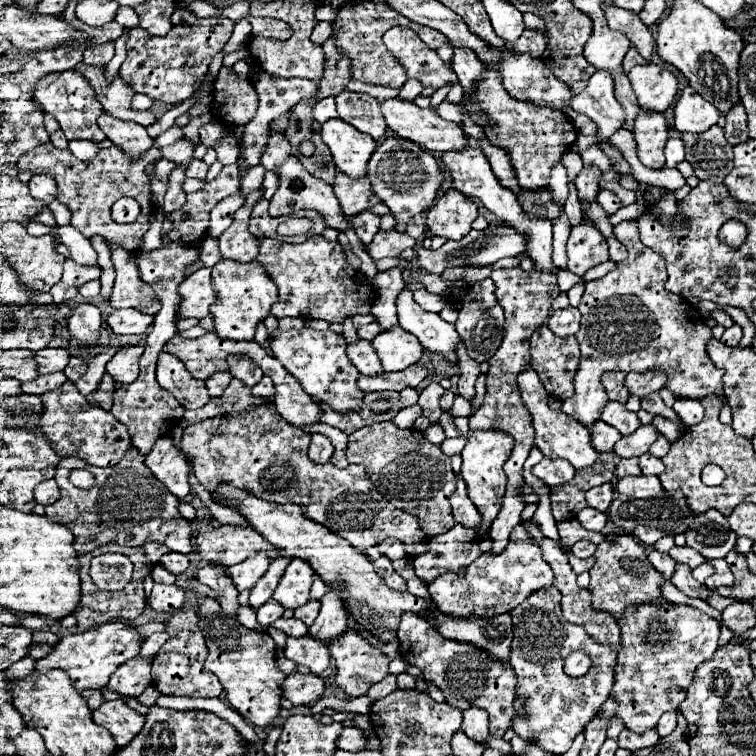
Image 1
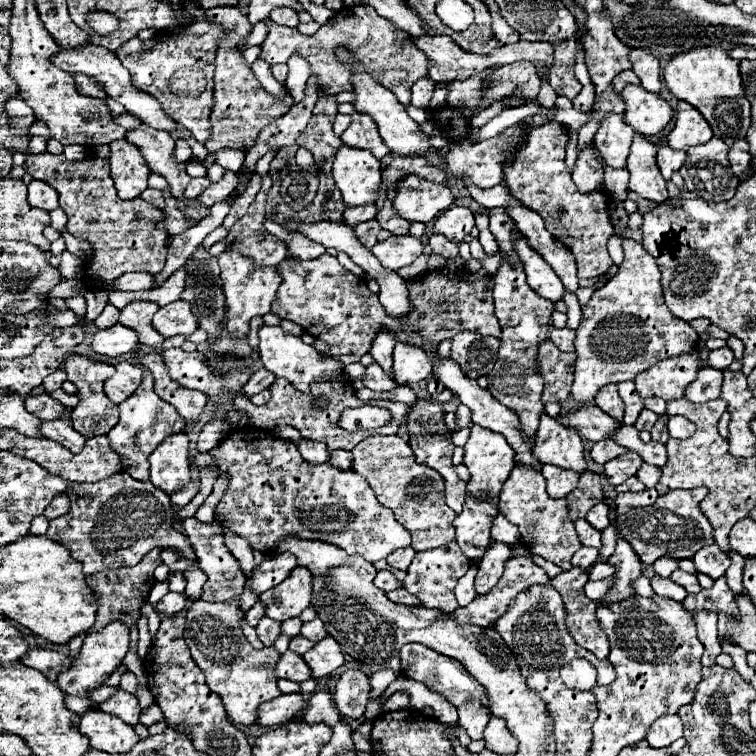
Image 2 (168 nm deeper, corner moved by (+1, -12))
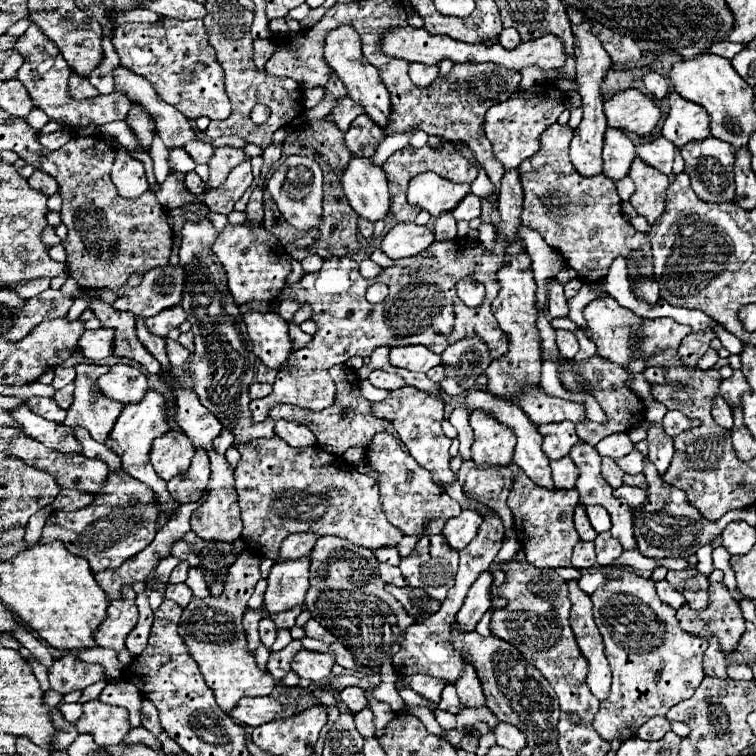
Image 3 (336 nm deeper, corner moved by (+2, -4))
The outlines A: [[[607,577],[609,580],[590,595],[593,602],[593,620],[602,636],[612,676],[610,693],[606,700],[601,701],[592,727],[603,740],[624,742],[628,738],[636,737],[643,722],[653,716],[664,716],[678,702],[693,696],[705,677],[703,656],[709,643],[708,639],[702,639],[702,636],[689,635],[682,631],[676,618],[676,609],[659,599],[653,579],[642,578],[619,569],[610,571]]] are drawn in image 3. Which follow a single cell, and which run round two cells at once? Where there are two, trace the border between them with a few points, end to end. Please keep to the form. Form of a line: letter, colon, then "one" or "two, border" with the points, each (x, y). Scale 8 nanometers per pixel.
A: one

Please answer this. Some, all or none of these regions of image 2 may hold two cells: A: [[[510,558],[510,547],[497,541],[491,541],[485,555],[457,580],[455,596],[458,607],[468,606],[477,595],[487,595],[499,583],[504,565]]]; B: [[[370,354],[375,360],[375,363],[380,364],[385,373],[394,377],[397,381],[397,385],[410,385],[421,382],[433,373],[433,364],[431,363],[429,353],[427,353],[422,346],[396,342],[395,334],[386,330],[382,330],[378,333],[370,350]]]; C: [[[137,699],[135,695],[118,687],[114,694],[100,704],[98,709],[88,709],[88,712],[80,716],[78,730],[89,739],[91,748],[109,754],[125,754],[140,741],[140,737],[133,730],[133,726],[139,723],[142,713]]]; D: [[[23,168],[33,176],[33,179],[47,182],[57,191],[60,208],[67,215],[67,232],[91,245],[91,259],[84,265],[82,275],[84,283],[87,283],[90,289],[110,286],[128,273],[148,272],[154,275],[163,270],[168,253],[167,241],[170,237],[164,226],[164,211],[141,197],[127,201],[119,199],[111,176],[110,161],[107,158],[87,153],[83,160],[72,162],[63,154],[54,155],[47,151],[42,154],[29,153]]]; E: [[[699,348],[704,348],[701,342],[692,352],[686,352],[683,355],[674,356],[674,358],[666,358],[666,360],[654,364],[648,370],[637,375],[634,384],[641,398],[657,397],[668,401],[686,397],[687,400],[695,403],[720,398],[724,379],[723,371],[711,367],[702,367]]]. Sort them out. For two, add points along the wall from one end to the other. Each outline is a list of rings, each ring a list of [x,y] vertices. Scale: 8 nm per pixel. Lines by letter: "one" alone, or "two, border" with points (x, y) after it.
A: two, border (478, 562), (478, 568), (473, 581), (474, 591), (477, 594)
B: two, border (396, 342), (391, 352), (391, 367), (394, 376)
C: two, border (98, 709), (117, 715), (132, 727)
D: one
E: two, border (702, 367), (696, 377), (686, 387), (684, 396)

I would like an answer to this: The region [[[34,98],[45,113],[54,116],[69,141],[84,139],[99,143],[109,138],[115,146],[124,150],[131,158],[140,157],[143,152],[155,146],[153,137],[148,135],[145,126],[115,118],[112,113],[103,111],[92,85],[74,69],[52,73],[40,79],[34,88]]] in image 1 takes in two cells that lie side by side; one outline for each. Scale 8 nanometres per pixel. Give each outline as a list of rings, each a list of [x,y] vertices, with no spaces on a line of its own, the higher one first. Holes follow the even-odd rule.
[[[74,69],[52,73],[44,79],[40,79],[34,88],[34,98],[45,113],[54,116],[54,119],[58,121],[67,140],[84,139],[99,143],[107,138],[97,124],[103,108],[98,102],[95,91],[84,76]]]
[[[101,111],[97,124],[106,137],[131,158],[140,157],[143,152],[155,146],[153,137],[148,135],[146,127],[137,122],[115,118],[112,113]]]

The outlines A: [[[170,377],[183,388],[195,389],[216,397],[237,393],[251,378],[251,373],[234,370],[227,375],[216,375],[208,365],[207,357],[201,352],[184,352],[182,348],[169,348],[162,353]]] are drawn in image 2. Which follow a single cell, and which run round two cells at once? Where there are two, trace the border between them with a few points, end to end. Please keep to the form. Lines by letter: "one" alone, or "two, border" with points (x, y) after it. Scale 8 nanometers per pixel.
A: one

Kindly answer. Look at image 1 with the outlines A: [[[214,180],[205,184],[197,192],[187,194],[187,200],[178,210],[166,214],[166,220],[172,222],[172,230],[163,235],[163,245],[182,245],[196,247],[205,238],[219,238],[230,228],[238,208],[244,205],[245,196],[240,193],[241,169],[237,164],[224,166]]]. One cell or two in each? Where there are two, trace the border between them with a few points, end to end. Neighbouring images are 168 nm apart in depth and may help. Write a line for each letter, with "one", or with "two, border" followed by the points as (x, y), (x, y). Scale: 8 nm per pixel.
A: two, border (239, 193), (224, 197), (209, 212), (207, 236)

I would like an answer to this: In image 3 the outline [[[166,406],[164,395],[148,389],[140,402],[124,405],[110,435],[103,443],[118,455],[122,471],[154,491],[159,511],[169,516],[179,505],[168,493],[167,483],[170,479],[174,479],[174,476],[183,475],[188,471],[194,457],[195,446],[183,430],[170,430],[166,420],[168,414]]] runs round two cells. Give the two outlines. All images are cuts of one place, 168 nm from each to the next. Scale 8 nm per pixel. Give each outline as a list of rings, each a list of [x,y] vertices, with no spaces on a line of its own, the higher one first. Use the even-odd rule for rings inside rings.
[[[148,389],[140,402],[124,405],[122,413],[116,419],[110,435],[108,435],[108,438],[103,443],[118,455],[121,460],[122,471],[130,474],[132,478],[146,484],[151,491],[154,491],[154,495],[158,500],[159,511],[169,516],[175,512],[179,505],[170,496],[167,483],[157,476],[150,462],[150,450],[153,440],[163,436],[170,430],[168,420],[166,420],[166,414],[168,414],[166,406],[167,402],[164,395],[156,392],[156,390]]]
[[[169,430],[153,440],[150,462],[157,476],[168,483],[174,476],[188,471],[194,453],[195,446],[183,430]]]

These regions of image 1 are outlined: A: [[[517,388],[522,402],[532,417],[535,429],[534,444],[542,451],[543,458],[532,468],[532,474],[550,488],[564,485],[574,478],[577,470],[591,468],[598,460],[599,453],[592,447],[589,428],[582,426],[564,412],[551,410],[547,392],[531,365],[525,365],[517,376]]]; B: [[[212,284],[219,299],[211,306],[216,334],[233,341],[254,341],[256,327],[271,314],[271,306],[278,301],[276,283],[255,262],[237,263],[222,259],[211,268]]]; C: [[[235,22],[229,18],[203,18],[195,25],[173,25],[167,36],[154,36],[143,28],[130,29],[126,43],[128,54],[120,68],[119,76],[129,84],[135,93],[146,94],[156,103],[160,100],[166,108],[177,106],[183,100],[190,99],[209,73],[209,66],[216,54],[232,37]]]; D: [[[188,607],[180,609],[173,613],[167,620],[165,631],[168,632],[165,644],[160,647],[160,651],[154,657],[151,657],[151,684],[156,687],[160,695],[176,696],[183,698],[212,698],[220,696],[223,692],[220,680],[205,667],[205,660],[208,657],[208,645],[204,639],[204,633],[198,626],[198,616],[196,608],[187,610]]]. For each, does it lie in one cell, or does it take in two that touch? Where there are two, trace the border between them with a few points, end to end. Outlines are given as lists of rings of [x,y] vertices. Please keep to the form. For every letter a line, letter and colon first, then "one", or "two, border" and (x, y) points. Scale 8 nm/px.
A: two, border (544, 457), (565, 459), (576, 471)
B: one
C: one
D: one

